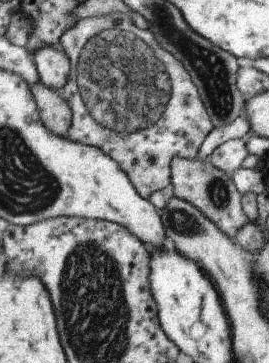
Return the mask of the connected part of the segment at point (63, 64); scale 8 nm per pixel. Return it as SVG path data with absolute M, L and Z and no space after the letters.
M42 46L33 54L33 61L44 86L60 92L70 76L70 60L60 46Z

